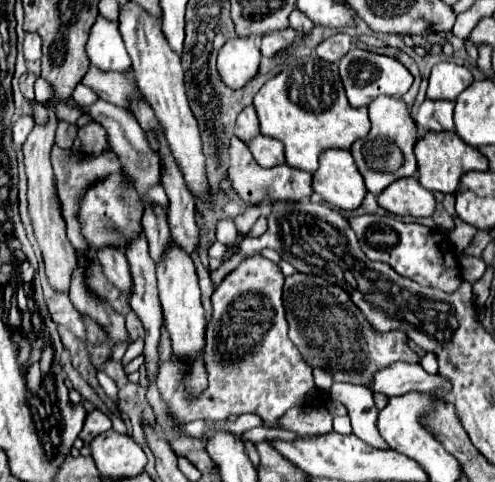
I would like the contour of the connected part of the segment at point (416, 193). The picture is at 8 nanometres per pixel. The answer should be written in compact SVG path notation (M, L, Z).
M402 178L390 184L380 196L378 204L396 216L432 216L436 200L432 192L424 190L416 178Z

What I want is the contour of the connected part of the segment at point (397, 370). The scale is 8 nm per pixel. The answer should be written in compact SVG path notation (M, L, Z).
M394 362L388 368L374 374L374 380L368 386L372 392L382 392L390 398L390 394L406 394L410 390L418 392L434 392L438 388L450 388L450 382L440 374L426 374L420 364Z

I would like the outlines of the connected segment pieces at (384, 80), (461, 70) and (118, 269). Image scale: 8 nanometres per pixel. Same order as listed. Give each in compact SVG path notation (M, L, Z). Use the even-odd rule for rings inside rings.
M352 48L342 60L340 60L340 78L348 96L348 102L354 108L362 108L368 106L374 98L378 96L394 96L400 98L404 96L410 86L412 86L412 74L408 72L406 66L402 66L398 60L382 56L382 54L374 54L368 50L360 50L360 48Z
M440 62L432 68L430 84L426 98L430 100L456 100L458 94L474 82L470 68L454 64L454 62Z
M102 248L102 252L96 252L96 260L102 264L106 278L116 288L130 294L132 278L130 278L128 262L126 262L126 256L124 256L122 248Z

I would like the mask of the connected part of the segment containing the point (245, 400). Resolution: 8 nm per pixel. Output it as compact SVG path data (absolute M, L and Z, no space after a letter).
M256 254L252 258L244 258L236 270L232 270L218 290L212 294L212 322L206 328L206 352L204 364L208 372L208 388L198 396L198 400L186 400L186 364L182 360L166 360L160 364L158 374L158 388L162 394L162 400L168 404L170 414L176 422L186 424L192 420L228 420L236 418L240 414L256 414L262 418L262 426L266 428L280 428L280 418L290 408L306 406L306 396L316 388L312 378L312 368L306 364L298 352L298 348L288 338L288 322L284 316L282 306L282 284L284 276L280 268L270 262L268 258Z

